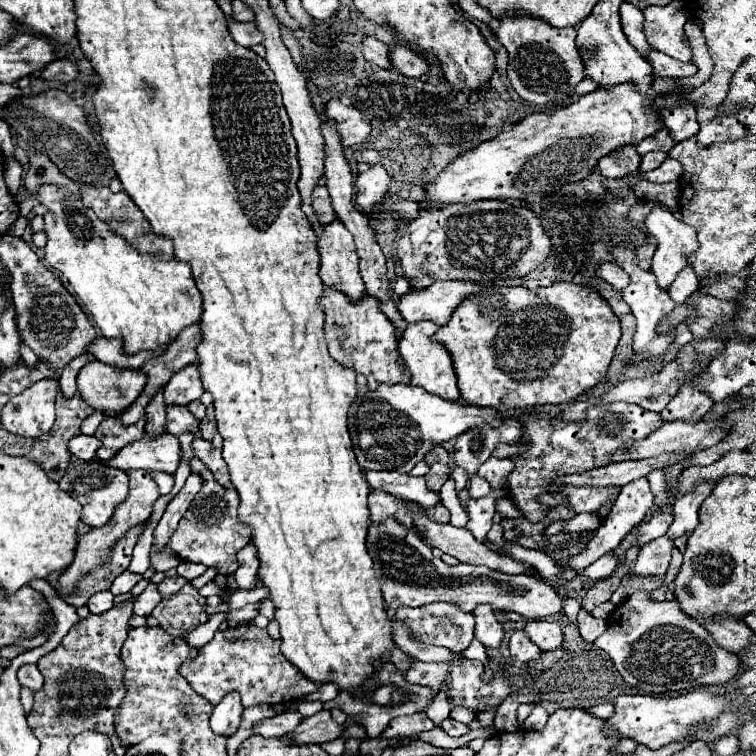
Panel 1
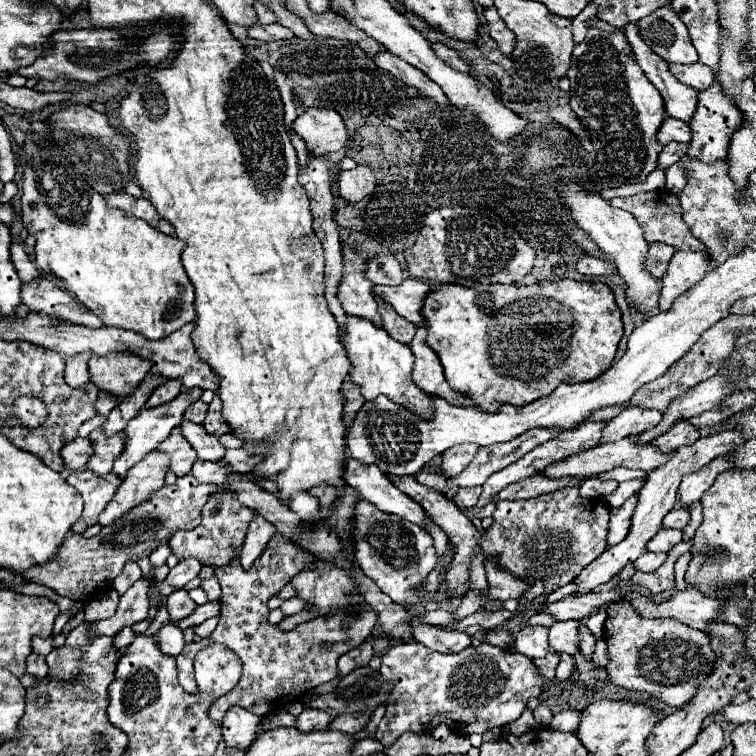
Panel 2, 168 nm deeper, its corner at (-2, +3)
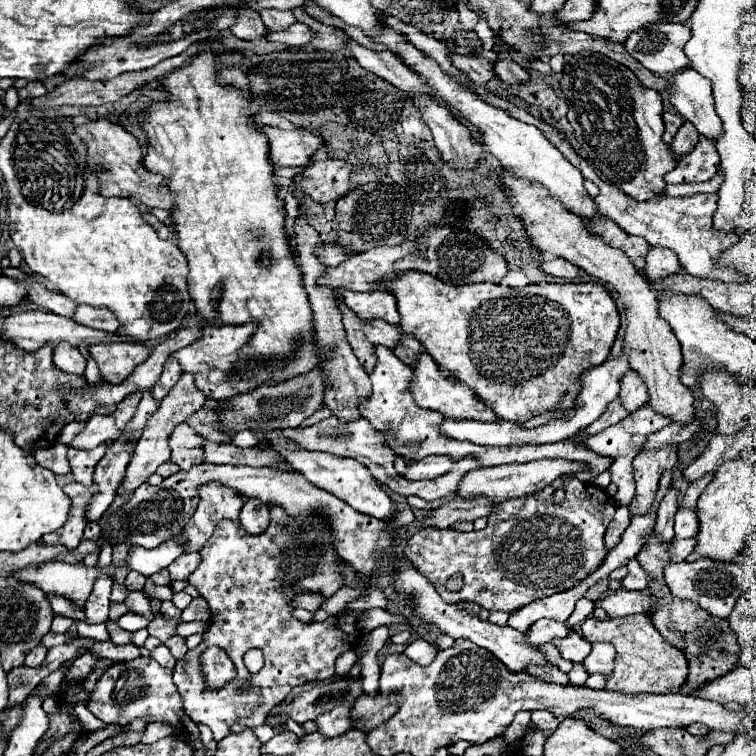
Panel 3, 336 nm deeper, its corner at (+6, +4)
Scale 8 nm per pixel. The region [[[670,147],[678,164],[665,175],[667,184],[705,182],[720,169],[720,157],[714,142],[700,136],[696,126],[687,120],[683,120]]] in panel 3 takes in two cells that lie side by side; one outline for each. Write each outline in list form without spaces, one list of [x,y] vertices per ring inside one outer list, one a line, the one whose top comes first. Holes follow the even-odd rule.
[[[683,120],[682,127],[676,133],[672,143],[670,144],[673,155],[680,160],[684,155],[690,153],[693,147],[696,147],[700,133],[696,130],[693,123]]]
[[[699,137],[696,147],[677,161],[675,169],[665,175],[669,183],[697,183],[708,181],[720,169],[718,150],[714,149],[714,142],[706,137]]]

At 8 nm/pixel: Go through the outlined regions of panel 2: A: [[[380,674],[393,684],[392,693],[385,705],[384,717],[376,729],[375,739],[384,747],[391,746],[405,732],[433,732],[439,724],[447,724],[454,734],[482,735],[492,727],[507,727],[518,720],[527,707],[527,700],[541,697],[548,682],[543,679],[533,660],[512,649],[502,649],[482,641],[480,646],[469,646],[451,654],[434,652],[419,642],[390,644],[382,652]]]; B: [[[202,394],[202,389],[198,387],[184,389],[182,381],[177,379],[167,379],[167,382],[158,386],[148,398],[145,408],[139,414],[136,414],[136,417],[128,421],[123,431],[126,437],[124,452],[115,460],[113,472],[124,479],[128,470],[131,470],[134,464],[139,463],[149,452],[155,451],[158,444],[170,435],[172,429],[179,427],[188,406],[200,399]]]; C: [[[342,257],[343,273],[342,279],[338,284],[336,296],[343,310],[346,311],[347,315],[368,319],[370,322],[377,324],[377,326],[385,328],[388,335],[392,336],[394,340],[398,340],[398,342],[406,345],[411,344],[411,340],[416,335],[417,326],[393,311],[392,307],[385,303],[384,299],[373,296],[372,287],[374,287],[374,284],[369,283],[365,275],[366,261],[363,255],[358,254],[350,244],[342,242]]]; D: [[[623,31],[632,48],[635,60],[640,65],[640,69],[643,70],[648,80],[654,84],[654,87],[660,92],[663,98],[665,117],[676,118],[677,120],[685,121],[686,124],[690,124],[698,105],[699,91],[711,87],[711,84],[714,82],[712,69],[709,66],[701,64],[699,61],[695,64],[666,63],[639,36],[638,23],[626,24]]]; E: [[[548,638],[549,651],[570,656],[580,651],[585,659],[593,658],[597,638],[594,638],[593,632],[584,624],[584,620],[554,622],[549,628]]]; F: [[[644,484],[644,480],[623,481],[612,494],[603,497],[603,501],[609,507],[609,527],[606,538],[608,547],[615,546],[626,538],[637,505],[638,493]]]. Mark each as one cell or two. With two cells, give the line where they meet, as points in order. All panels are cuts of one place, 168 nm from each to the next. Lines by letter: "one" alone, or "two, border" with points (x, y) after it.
A: one
B: two, border (184, 389), (168, 401), (153, 407), (145, 407)
C: two, border (377, 298), (377, 312), (383, 326)
D: two, border (669, 63), (667, 68), (680, 82), (698, 91)
E: two, border (577, 621), (578, 636), (579, 650)
F: two, border (637, 493), (630, 495), (618, 506), (609, 509)

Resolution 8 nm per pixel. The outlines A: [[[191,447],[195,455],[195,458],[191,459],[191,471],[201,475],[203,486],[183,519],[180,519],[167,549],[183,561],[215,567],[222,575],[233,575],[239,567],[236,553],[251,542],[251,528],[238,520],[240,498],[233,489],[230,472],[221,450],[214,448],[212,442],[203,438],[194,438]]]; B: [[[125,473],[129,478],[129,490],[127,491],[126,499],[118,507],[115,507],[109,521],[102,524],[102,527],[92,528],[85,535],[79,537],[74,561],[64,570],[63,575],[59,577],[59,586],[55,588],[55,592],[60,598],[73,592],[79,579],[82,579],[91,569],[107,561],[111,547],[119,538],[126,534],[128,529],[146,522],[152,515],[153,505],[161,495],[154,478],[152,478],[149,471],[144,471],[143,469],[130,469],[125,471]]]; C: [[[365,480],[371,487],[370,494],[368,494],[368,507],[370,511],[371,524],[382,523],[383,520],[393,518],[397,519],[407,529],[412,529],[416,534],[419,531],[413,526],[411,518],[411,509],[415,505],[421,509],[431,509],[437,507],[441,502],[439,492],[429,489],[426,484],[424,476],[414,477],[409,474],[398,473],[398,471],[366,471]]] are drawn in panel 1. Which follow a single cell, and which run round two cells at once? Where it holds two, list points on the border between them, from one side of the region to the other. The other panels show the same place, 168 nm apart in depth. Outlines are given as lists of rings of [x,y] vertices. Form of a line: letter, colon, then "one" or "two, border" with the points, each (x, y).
A: two, border (195, 458), (208, 469), (223, 487), (232, 488)
B: one
C: two, border (371, 490), (383, 490), (415, 504)

